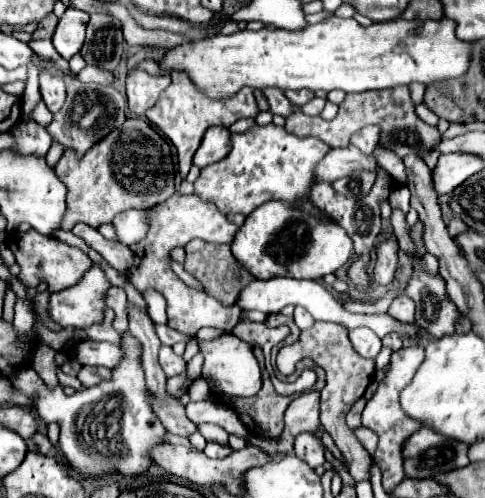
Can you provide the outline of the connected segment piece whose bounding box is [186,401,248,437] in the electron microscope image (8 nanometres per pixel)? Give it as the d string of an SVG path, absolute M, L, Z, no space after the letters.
M198 401L198 403L188 403L186 405L186 417L192 423L216 423L224 427L228 433L236 433L240 437L248 435L248 429L236 415L236 411L218 405L218 403L208 403L208 401Z

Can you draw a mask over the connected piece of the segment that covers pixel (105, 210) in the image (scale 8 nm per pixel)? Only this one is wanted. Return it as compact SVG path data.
M130 117L120 129L108 133L102 141L94 143L82 157L74 149L64 149L54 171L68 187L66 213L62 229L70 231L78 221L90 227L110 223L114 215L128 209L150 209L156 203L174 195L174 163L168 155L168 143L144 119Z

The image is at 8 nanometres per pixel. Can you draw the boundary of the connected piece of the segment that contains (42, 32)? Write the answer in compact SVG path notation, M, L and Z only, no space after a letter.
M50 13L48 17L45 17L38 25L38 28L34 33L22 33L22 31L16 31L16 39L20 41L28 41L28 39L50 39L52 37L52 31L56 29L56 23L58 23L58 17L54 13Z

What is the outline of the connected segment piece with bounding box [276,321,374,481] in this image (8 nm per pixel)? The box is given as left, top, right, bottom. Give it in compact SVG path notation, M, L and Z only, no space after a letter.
M316 321L310 329L304 329L296 343L284 345L278 351L276 367L282 375L290 375L296 371L296 363L302 359L312 359L316 365L320 365L326 371L326 385L320 391L320 423L324 429L332 435L336 447L342 451L344 463L354 477L354 481L370 481L370 469L374 465L372 455L366 451L366 447L358 441L358 437L348 429L344 417L348 413L348 407L364 395L366 387L370 385L374 377L374 359L366 359L360 353L354 351L348 331L344 331L344 325L328 323L328 321Z

